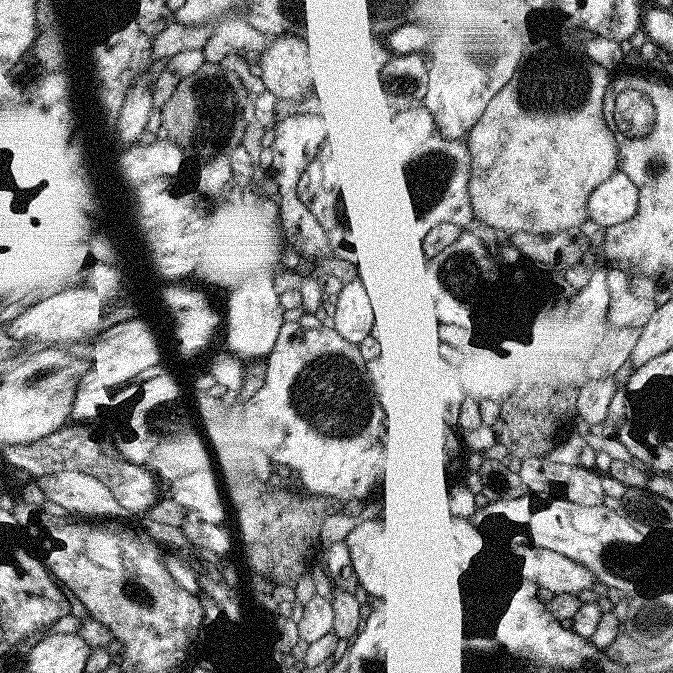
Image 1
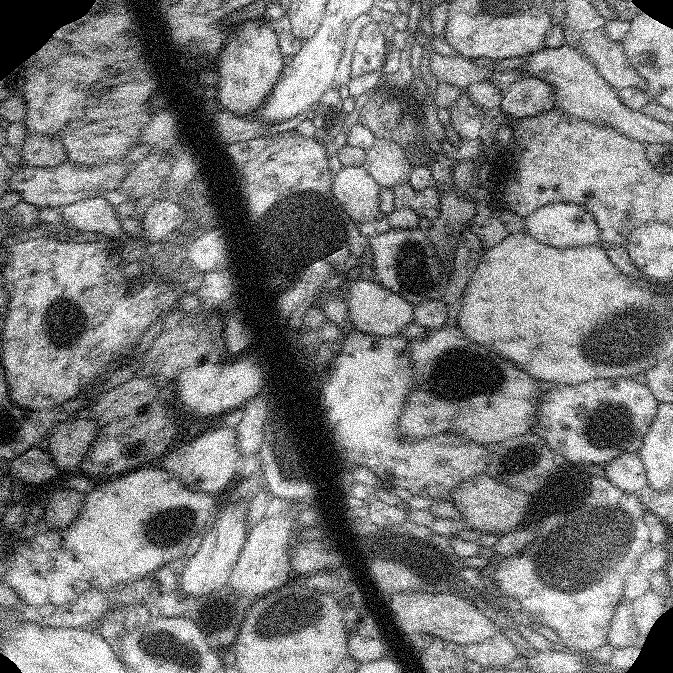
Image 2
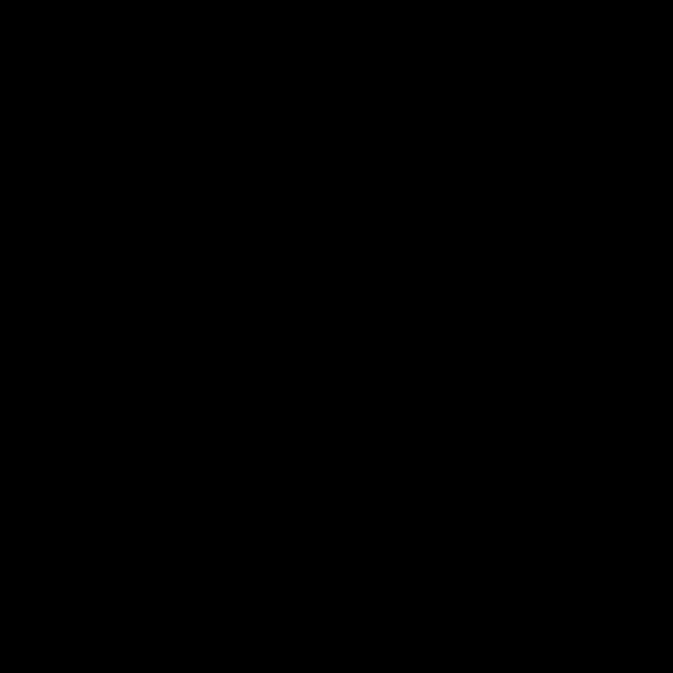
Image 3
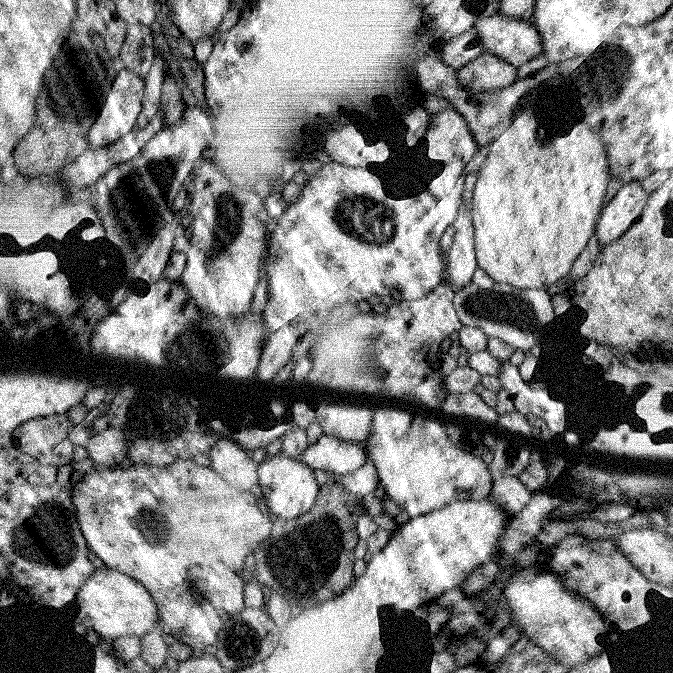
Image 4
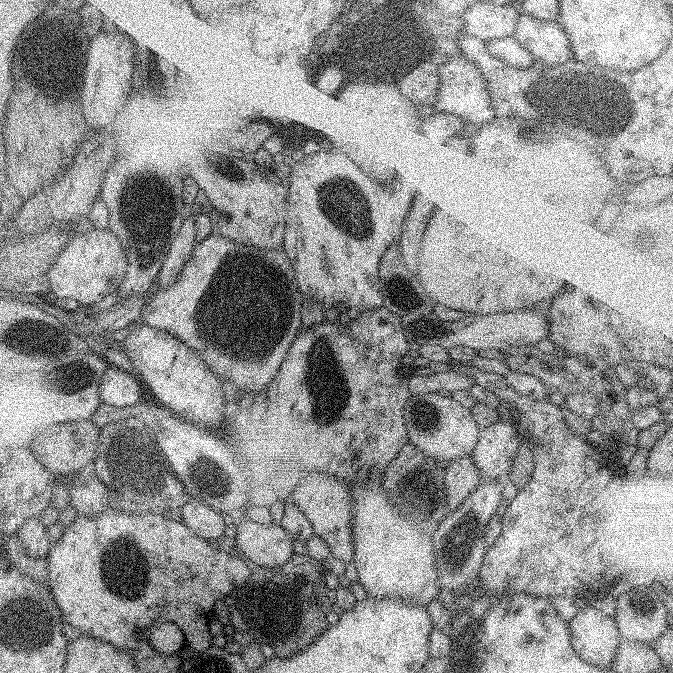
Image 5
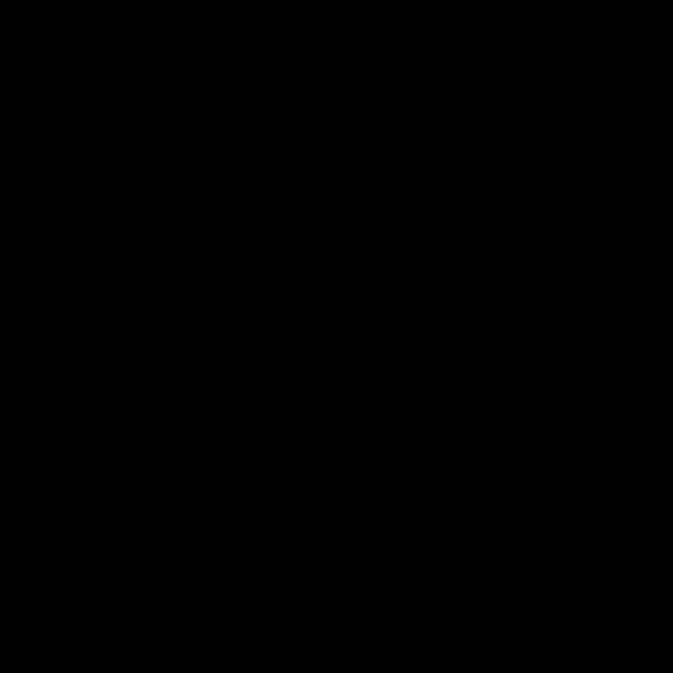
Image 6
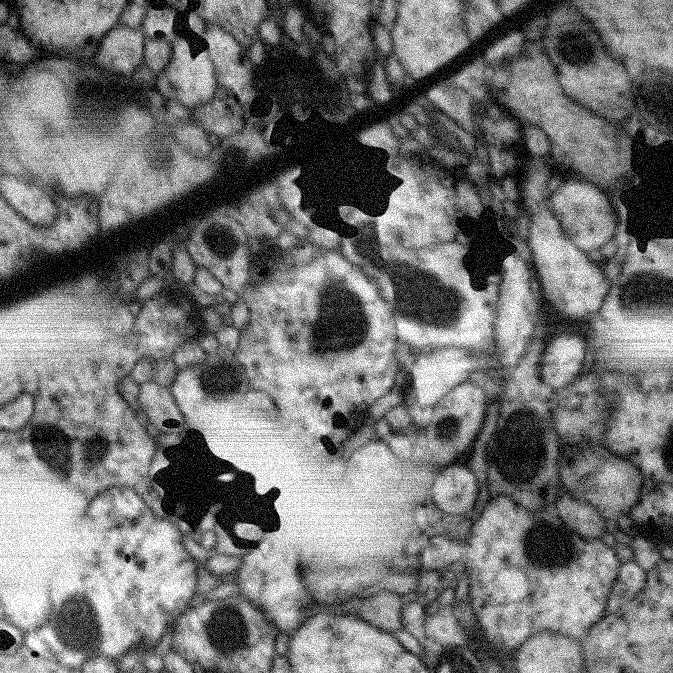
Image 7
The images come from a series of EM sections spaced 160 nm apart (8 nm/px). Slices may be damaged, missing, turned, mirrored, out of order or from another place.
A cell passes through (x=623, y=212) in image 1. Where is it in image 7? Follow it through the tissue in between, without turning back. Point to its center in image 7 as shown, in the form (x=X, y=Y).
(x=35, y=203)

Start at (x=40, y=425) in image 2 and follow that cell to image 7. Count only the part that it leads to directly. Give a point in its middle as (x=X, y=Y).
(x=654, y=650)

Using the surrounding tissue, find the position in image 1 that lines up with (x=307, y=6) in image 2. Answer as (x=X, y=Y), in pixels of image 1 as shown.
(x=575, y=572)

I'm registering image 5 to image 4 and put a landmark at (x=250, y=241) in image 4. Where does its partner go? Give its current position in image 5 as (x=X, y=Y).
(x=266, y=206)

